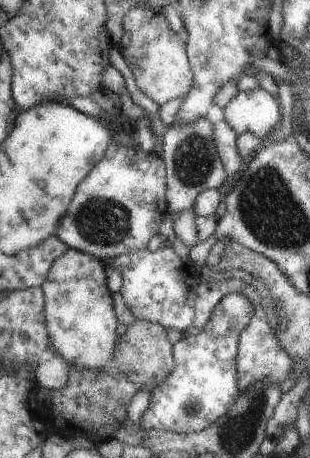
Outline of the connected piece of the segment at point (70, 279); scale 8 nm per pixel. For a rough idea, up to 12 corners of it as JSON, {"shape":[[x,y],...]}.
{"shape":[[75,249],[39,288],[52,348],[105,368],[121,334],[104,262]]}

